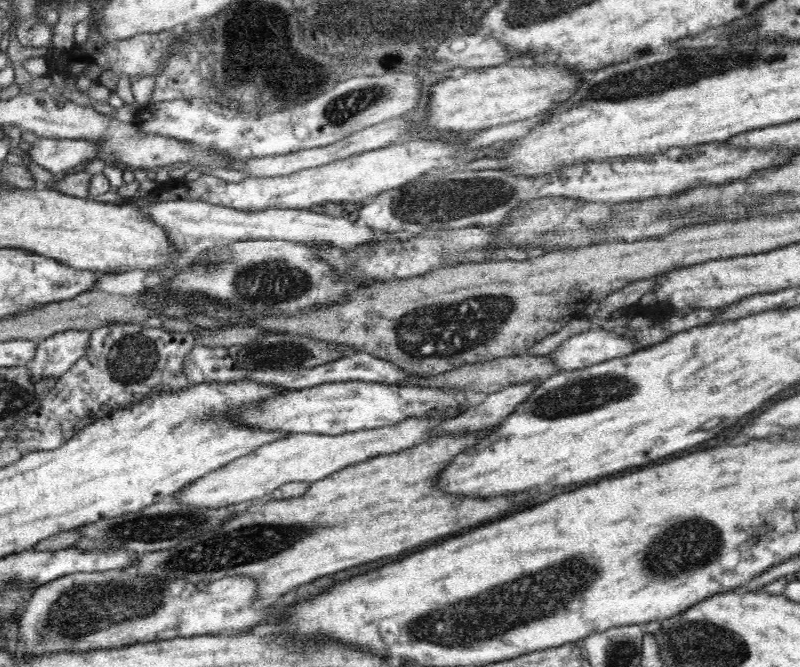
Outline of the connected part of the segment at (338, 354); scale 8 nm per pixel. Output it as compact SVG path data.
M266 333L261 339L246 344L233 344L227 347L230 358L242 370L288 370L314 368L327 362L354 354L352 345L329 343L307 335L292 333Z

